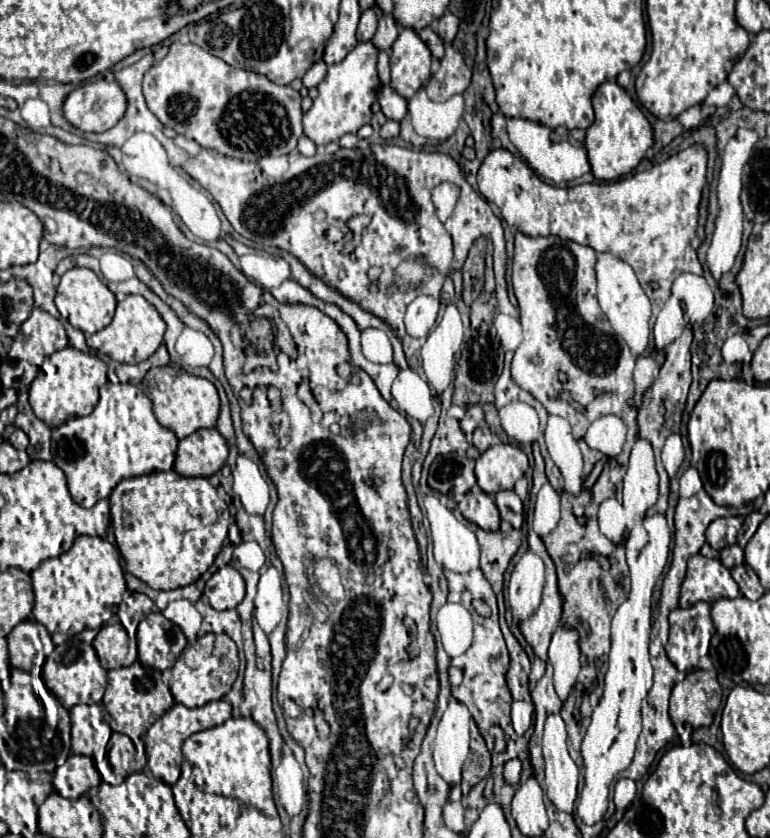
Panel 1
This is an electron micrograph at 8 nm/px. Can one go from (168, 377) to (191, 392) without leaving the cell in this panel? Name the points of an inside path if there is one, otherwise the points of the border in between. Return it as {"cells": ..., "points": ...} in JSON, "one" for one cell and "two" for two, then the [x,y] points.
{"cells":"one","points":[[174,399]]}

